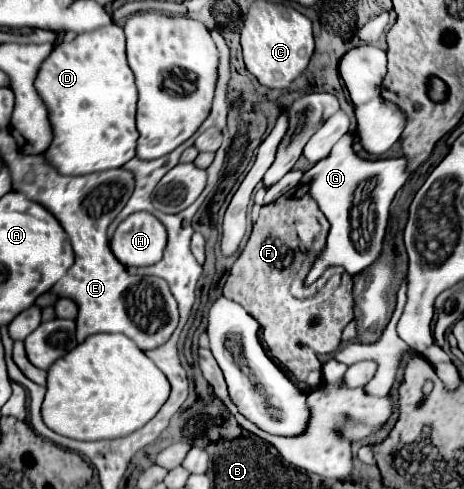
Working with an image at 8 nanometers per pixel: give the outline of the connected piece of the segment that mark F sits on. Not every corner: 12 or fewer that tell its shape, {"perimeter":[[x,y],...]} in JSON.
{"perimeter":[[292,187],[260,209],[224,297],[260,323],[270,355],[320,385],[318,355],[352,321],[342,271],[290,295],[304,259]]}

